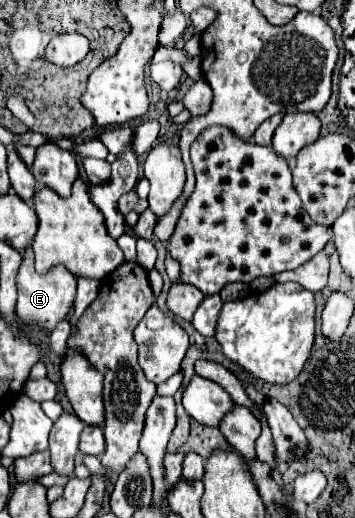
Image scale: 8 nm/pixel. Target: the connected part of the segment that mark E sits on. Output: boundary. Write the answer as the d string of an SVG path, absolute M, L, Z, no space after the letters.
M27 248L23 252L23 260L21 260L21 268L17 272L17 314L27 320L27 322L35 322L39 326L43 326L47 330L47 334L55 328L57 322L61 322L65 318L65 314L69 312L69 306L75 298L75 290L77 290L77 282L75 276L63 266L57 264L57 268L51 268L49 274L37 274L37 270L33 268L33 250Z

